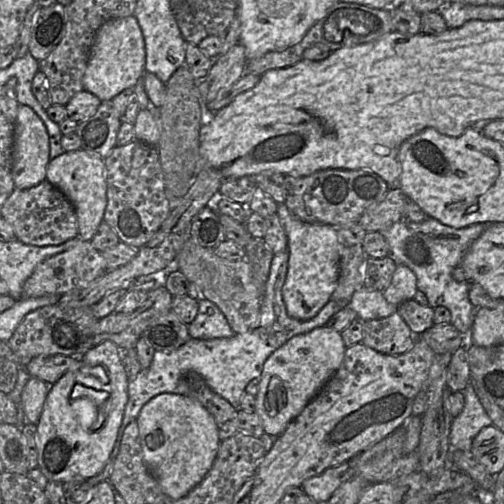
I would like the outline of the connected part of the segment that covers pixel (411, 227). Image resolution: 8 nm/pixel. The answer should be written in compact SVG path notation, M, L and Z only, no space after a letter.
M428 217L421 223L401 219L388 229L380 231L389 245L390 256L397 264L406 265L415 273L417 289L427 296L429 306L446 307L451 313L450 323L466 336L471 332L477 308L472 305L468 296L471 282L456 281L452 272L461 264L472 243L490 224L492 223L478 223L455 229Z

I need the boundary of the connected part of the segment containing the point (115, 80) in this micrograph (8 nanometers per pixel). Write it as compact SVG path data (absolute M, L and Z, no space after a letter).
M134 16L106 21L96 32L83 76L83 89L96 95L102 102L113 99L126 88L134 87L145 71L145 43Z

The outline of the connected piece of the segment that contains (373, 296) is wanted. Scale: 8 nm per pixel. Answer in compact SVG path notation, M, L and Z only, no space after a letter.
M358 288L349 303L360 321L369 321L388 317L398 311L398 306L390 304L381 291Z

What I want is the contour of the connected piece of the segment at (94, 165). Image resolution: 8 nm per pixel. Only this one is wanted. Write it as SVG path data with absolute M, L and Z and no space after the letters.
M84 150L64 152L51 159L46 171L46 180L57 187L75 208L78 222L78 237L91 241L103 222L107 205L107 182L104 159L90 155Z

